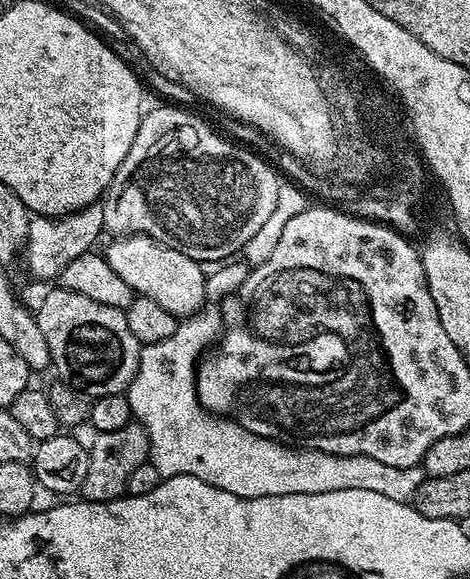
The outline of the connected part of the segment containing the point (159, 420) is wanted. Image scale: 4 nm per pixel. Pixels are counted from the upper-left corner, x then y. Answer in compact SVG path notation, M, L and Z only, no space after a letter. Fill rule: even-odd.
M208 301L197 314L186 316L176 326L173 337L146 344L140 350L139 368L125 394L132 416L147 430L151 450L149 462L157 469L160 480L178 475L201 477L201 481L205 481L211 488L225 489L225 493L233 493L242 499L277 497L289 493L333 493L337 489L365 489L381 493L381 497L389 497L389 501L410 504L414 500L425 478L422 466L394 467L364 455L330 455L320 451L305 451L278 439L255 435L234 419L212 415L205 410L199 403L199 394L195 388L197 364L204 352L218 340L223 328L220 304Z

